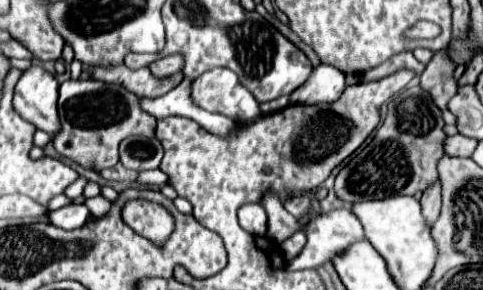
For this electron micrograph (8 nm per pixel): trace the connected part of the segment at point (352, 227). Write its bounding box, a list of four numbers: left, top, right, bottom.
[289,210,365,270]

